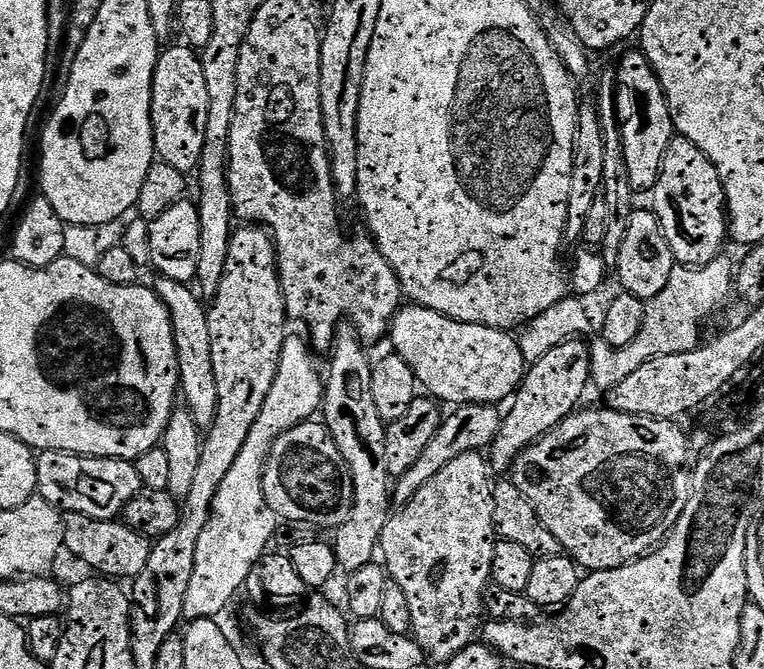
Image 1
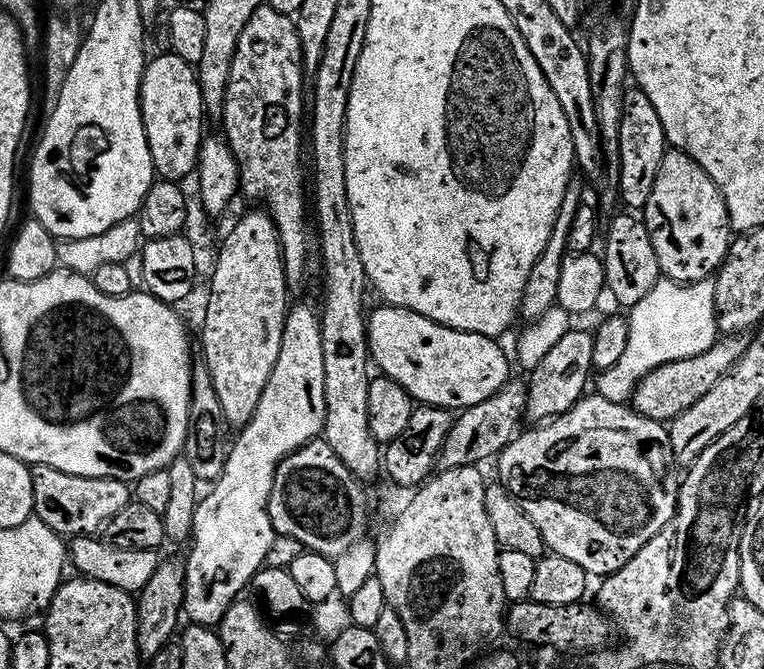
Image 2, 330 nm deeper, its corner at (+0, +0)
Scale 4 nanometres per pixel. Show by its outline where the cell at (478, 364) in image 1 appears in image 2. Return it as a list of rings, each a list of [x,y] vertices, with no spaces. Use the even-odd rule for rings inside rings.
[[[380,306],[366,321],[375,367],[377,364],[383,375],[400,384],[421,405],[449,410],[473,408],[503,392],[510,383],[508,356],[491,336],[447,328],[417,312],[391,306]]]

